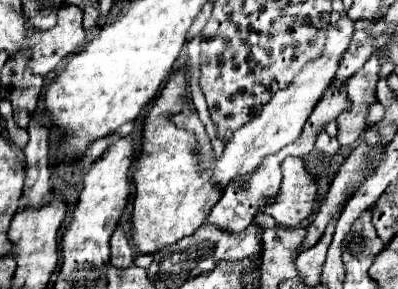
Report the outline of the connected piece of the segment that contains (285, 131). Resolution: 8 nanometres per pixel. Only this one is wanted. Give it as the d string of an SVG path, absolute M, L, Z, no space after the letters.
M340 18L334 26L328 26L326 46L324 46L322 56L308 62L286 90L276 92L276 96L272 96L272 100L262 108L262 112L252 122L244 124L242 128L238 128L234 132L232 140L224 146L222 158L216 160L216 164L214 164L212 184L226 188L228 184L232 184L236 180L242 182L246 176L250 176L258 170L258 166L262 164L262 160L266 156L276 154L278 150L292 144L300 136L304 122L312 114L312 110L318 104L318 100L322 98L324 90L330 86L332 78L336 76L338 64L340 64L344 52L348 50L352 34L354 34L354 22L350 18Z

